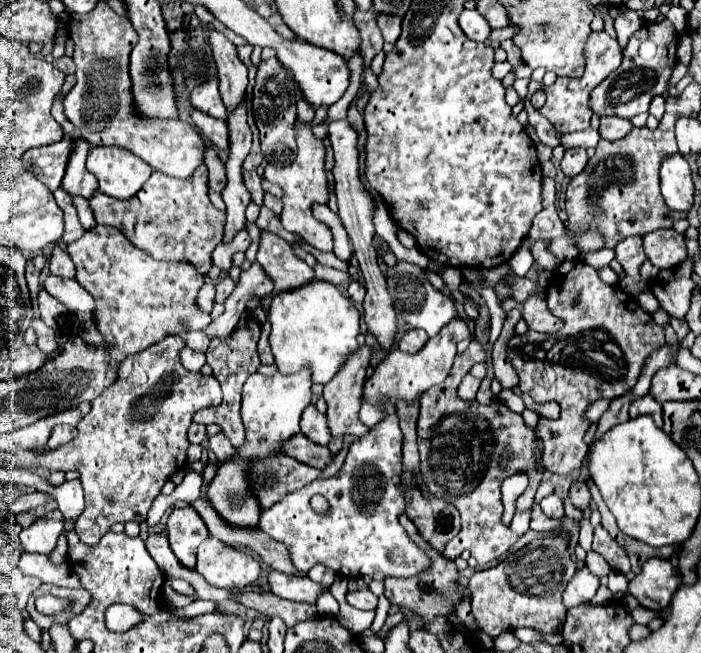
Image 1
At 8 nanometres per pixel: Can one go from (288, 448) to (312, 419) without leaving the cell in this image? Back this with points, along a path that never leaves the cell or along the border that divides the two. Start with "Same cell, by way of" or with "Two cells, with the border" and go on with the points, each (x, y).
Two cells, with the border (300, 432), (303, 433), (305, 437), (308, 437), (311, 441), (313, 441), (313, 443), (316, 443), (317, 445), (328, 446)

